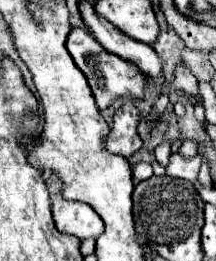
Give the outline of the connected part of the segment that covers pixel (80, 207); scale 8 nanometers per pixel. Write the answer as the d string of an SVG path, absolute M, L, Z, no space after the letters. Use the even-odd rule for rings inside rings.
M60 193L52 195L52 215L56 229L78 239L98 239L104 231L104 221L90 205L80 201L66 201Z

